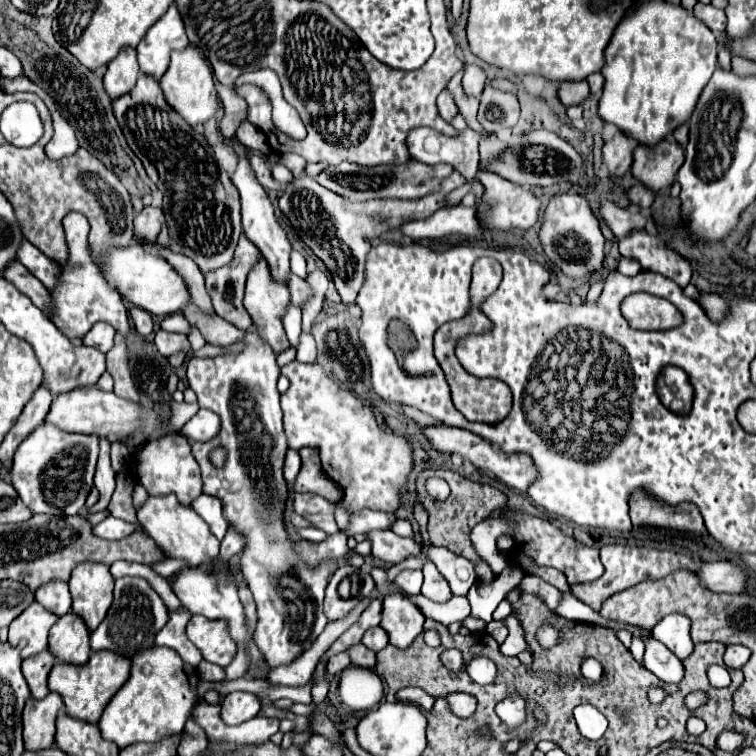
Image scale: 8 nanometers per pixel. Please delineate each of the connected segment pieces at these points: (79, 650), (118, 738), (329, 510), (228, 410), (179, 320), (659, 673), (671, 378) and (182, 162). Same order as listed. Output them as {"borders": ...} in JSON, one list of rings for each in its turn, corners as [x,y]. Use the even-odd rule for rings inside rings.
{"borders":[[[[65,614],[57,620],[49,634],[49,652],[57,662],[83,666],[91,656],[89,630],[75,614]]],[[[149,648],[147,652],[133,656],[129,680],[105,706],[99,720],[103,738],[115,742],[119,748],[127,748],[135,742],[159,742],[161,738],[181,734],[197,700],[197,682],[197,670],[189,664],[185,670],[185,662],[169,648]]],[[[295,494],[293,508],[315,528],[325,530],[327,534],[335,534],[339,530],[335,524],[335,504],[327,502],[317,494]]],[[[255,328],[247,330],[241,342],[243,342],[241,352],[225,352],[213,358],[189,360],[189,366],[187,366],[189,388],[197,394],[201,408],[213,410],[221,418],[219,434],[207,442],[195,442],[193,456],[197,464],[201,466],[203,492],[221,500],[223,516],[229,528],[241,530],[241,536],[245,536],[245,548],[241,550],[239,568],[241,568],[243,580],[247,582],[257,602],[259,622],[255,630],[255,644],[261,648],[261,654],[265,656],[269,666],[275,668],[275,666],[293,662],[323,632],[327,624],[327,618],[323,614],[325,588],[327,588],[329,576],[337,570],[337,564],[319,564],[317,568],[305,568],[305,564],[297,560],[297,552],[293,552],[293,540],[289,538],[285,530],[285,522],[283,522],[283,510],[289,496],[287,482],[283,478],[283,462],[285,462],[285,452],[289,450],[289,446],[283,432],[279,392],[277,392],[277,378],[281,374],[281,368],[275,362],[277,354],[265,340],[261,340]],[[217,444],[225,446],[229,452],[227,468],[223,466],[219,470],[213,468],[209,462],[209,450],[213,450]]],[[[171,314],[161,322],[161,328],[167,332],[181,332],[181,334],[189,334],[191,332],[191,324],[185,320],[185,316],[179,314]]],[[[649,638],[645,644],[645,662],[643,666],[653,672],[659,680],[677,684],[683,678],[683,664],[669,648],[665,648],[661,642],[655,638]]],[[[665,366],[657,378],[657,394],[661,402],[675,414],[689,414],[693,402],[693,388],[687,374],[677,366]]],[[[145,74],[139,76],[129,94],[113,102],[113,114],[129,148],[165,194],[165,220],[173,242],[177,242],[177,250],[195,260],[201,272],[229,264],[241,236],[241,202],[229,174],[213,158],[205,136],[173,112],[163,98],[159,82]]]]}

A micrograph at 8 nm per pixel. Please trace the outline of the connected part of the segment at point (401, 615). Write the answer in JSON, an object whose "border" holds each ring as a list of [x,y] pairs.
{"border":[[[389,592],[383,596],[383,612],[381,612],[381,628],[389,634],[389,642],[397,648],[407,648],[417,634],[423,632],[425,616],[407,600],[403,592]]]}

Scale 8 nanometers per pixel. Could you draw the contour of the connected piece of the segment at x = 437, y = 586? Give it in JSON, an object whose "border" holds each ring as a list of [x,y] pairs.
{"border":[[[425,560],[423,564],[423,584],[421,593],[433,602],[445,602],[453,592],[449,590],[449,582],[443,578],[443,574],[437,570],[437,566],[431,560]]]}

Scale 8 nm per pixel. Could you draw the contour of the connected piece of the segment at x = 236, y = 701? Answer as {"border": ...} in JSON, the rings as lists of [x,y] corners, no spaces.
{"border":[[[231,692],[221,702],[221,720],[229,726],[243,724],[259,714],[259,700],[249,692]]]}

